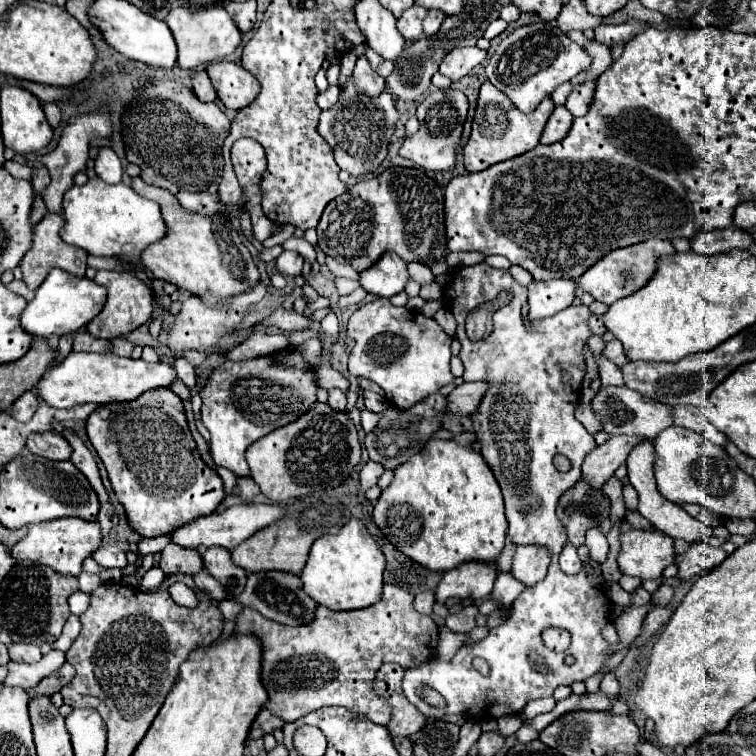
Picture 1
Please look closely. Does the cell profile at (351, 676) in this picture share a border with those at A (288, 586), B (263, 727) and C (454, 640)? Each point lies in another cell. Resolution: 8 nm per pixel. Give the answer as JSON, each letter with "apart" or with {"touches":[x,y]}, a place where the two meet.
{"A":{"touches":[281,623]},"B":{"touches":[274,715]},"C":{"touches":[437,644]}}

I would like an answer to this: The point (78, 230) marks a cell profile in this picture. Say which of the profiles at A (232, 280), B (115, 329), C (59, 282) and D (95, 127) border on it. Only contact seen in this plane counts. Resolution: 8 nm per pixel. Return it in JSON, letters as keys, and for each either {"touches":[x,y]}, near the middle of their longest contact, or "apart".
{"A":{"touches":[163,223]},"B":{"touches":[142,279]},"C":"apart","D":{"touches":[63,198]}}

